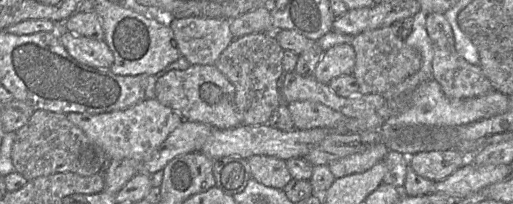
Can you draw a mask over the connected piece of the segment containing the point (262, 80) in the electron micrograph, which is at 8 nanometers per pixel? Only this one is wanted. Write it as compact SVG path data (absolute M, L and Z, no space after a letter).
M254 33L235 38L217 60L215 66L235 88L235 103L242 123L250 126L267 124L273 112L282 104L282 94L277 87L277 81L285 74L282 66L284 52L273 33Z

